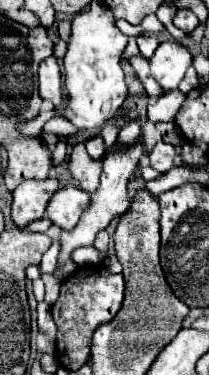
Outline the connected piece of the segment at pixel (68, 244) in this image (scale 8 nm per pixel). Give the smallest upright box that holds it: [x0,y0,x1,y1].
[58,141,144,277]

